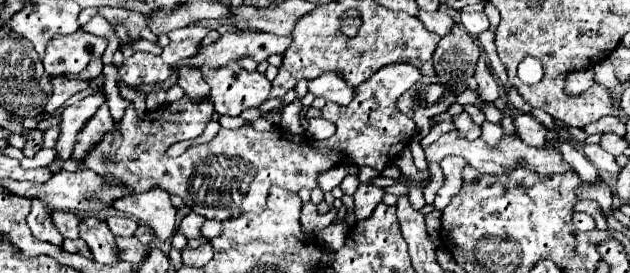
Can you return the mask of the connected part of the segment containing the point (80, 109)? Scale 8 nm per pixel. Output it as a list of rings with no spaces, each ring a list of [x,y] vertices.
[[[99,90],[95,94],[89,94],[87,98],[83,98],[81,102],[77,102],[75,106],[69,106],[63,110],[61,114],[61,138],[57,142],[57,152],[59,158],[49,166],[53,170],[53,174],[61,172],[61,166],[65,160],[71,158],[73,146],[77,142],[77,134],[83,130],[85,122],[89,118],[93,118],[93,114],[97,112],[97,108],[105,102],[105,92]]]

